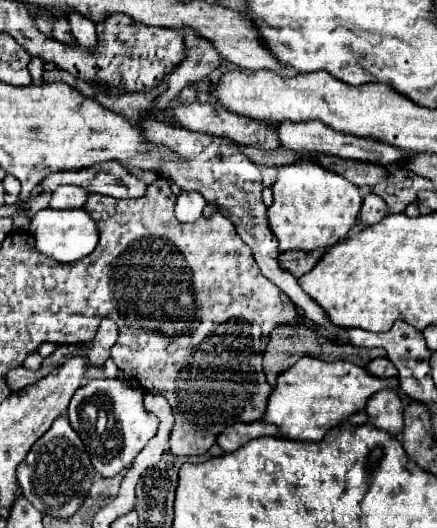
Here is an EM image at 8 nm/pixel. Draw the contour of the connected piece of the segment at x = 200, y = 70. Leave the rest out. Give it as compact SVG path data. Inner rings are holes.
M185 29L185 47L189 51L189 57L185 61L181 61L181 65L173 71L173 83L169 85L169 89L155 101L153 109L165 109L165 105L189 83L207 79L209 73L215 73L219 63L223 61L221 55L213 49L213 45L209 45L209 41L203 41L201 37L197 37L193 31Z

